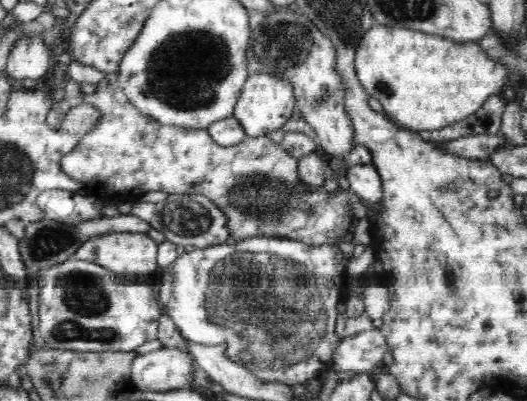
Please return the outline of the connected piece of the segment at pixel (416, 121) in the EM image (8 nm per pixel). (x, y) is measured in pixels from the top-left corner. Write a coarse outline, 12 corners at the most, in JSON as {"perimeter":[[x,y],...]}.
{"perimeter":[[377,22],[359,83],[416,132],[477,112],[507,68],[475,41]]}

